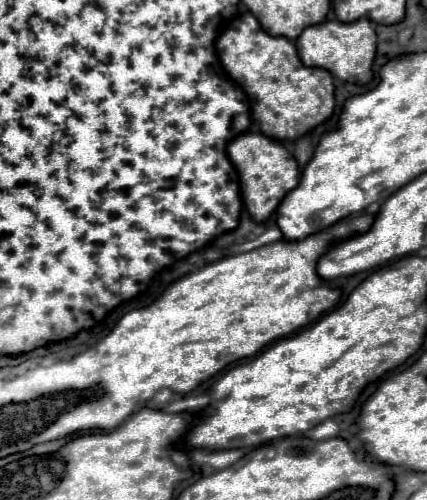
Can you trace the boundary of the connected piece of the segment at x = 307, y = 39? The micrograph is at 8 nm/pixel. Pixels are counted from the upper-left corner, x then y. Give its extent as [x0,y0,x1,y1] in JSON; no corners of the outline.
[297,18,377,84]

